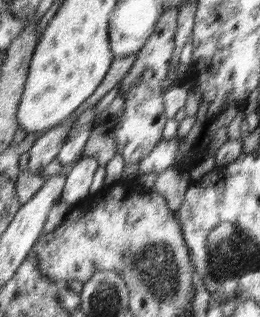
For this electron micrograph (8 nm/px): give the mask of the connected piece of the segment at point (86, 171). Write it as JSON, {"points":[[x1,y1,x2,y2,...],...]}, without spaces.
{"points":[[82,156,73,166,73,169,66,175,61,197,67,205,73,207,91,193,90,185,99,166,95,157,87,156]]}

